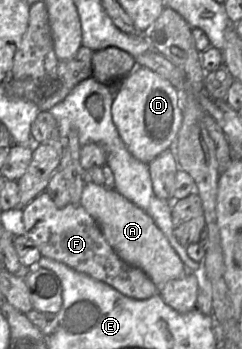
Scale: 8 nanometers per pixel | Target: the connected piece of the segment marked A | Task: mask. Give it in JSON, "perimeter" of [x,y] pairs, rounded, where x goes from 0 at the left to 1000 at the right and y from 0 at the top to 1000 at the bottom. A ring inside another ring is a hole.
{"perimeter":[[[360,516],[331,585],[401,636],[430,682],[483,731],[521,754],[595,777],[653,825],[781,779],[628,625],[475,542]]]}

